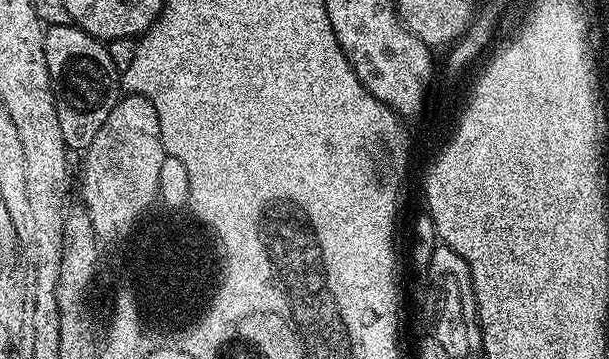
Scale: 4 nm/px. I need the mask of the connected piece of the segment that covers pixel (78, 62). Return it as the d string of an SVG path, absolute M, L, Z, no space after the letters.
M72 23L48 27L43 33L43 45L63 142L68 149L85 150L105 118L109 118L109 110L121 99L120 69L115 69L115 60L107 53L104 41L96 40Z

